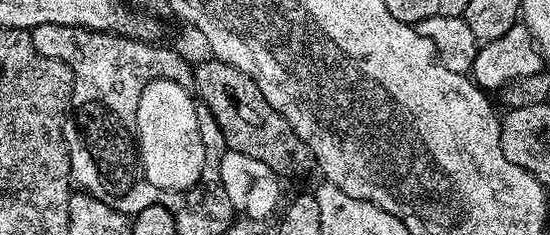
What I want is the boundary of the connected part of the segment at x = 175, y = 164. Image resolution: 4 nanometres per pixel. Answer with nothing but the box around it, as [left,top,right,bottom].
[138,79,208,193]

